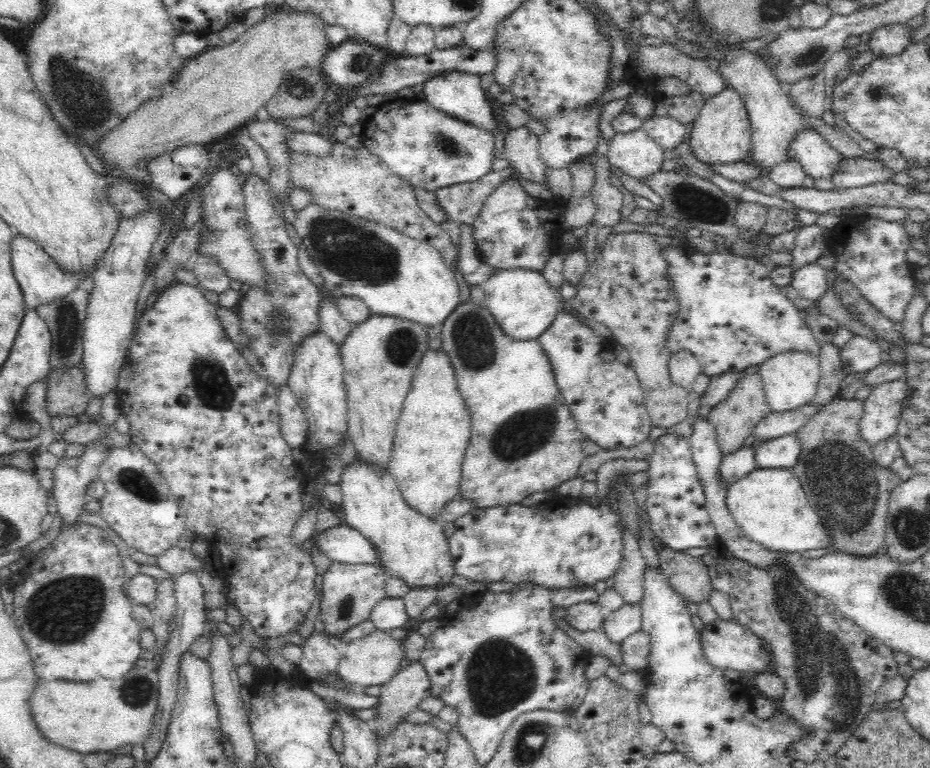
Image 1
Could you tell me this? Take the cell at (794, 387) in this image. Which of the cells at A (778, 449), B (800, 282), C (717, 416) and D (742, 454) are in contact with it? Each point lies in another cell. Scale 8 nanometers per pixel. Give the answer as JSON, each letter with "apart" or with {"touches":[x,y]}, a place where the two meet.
{"A":"apart","B":"apart","C":{"touches":[763,392]},"D":"apart"}

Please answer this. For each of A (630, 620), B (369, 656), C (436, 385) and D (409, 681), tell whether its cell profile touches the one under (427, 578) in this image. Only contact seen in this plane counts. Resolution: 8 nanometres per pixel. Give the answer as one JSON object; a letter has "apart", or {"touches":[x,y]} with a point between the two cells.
{"A":"apart","B":"apart","C":{"touches":[405,501]},"D":"apart"}

